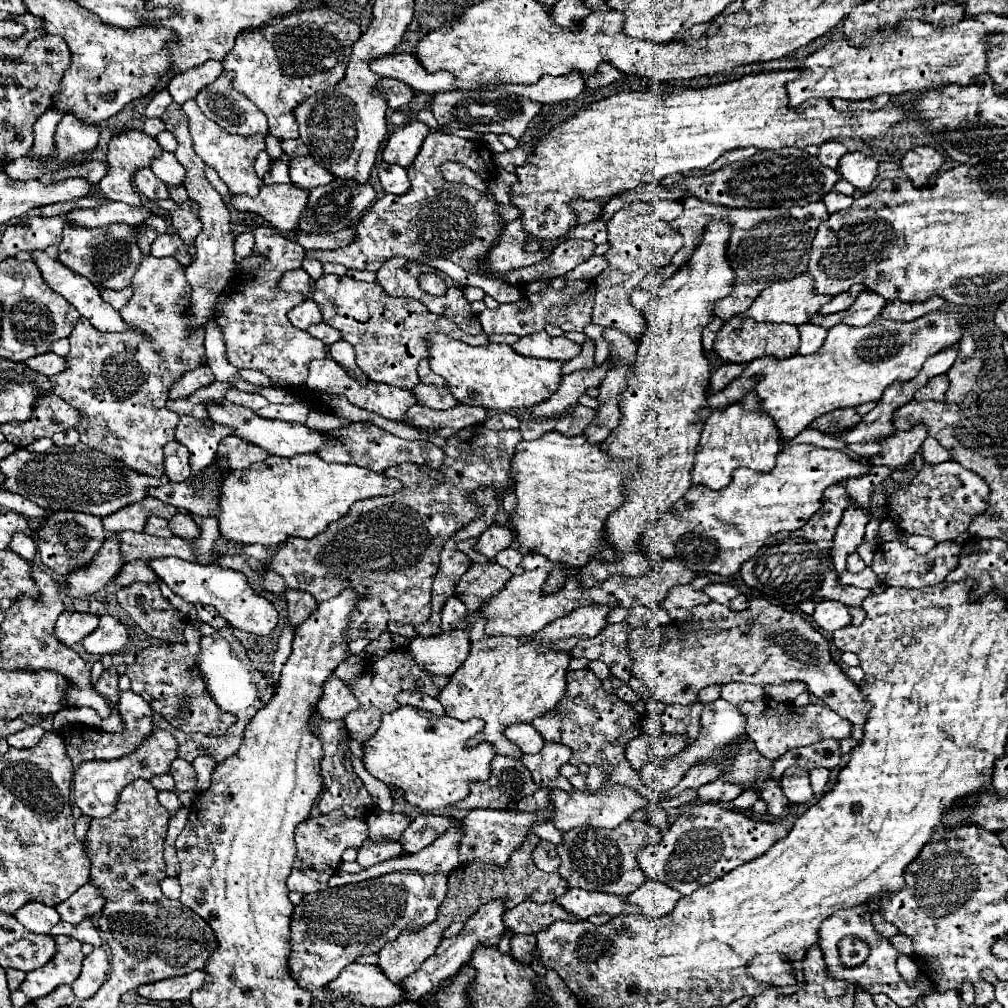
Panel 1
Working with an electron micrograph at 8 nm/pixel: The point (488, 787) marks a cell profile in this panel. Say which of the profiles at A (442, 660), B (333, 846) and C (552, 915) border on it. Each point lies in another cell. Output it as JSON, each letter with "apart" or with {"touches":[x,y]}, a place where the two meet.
{"A":"apart","B":"apart","C":"apart"}

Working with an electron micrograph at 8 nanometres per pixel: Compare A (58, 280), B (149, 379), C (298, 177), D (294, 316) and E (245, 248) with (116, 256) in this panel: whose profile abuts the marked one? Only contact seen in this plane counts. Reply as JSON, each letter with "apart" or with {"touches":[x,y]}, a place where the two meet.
{"A":{"touches":[78,274]},"B":{"touches":[137,270]},"C":"apart","D":"apart","E":"apart"}

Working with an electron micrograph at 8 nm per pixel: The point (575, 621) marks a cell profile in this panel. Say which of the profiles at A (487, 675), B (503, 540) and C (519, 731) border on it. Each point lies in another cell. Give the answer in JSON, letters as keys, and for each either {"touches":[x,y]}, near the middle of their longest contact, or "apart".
{"A":{"touches":[550,645]},"B":"apart","C":"apart"}

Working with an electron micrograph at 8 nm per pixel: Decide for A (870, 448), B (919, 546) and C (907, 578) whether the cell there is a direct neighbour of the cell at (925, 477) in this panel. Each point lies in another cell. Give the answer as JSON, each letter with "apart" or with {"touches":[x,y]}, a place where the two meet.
{"A":"apart","B":{"touches":[921,535]},"C":{"touches":[946,541]}}

